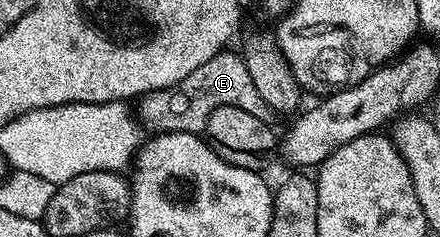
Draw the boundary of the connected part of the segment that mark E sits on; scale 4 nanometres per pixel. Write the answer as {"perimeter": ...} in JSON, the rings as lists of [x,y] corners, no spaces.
{"perimeter":[[[232,50],[222,51],[214,58],[210,58],[210,62],[198,66],[194,74],[186,74],[182,82],[139,97],[136,106],[134,112],[138,117],[139,127],[144,130],[149,128],[149,133],[152,134],[162,132],[203,133],[210,114],[214,114],[218,106],[236,106],[238,110],[246,110],[246,114],[254,114],[254,118],[263,120],[268,120],[270,116],[266,102],[258,98],[258,90],[254,90],[254,82],[250,82],[250,74],[244,65],[243,55],[235,56]]]}

